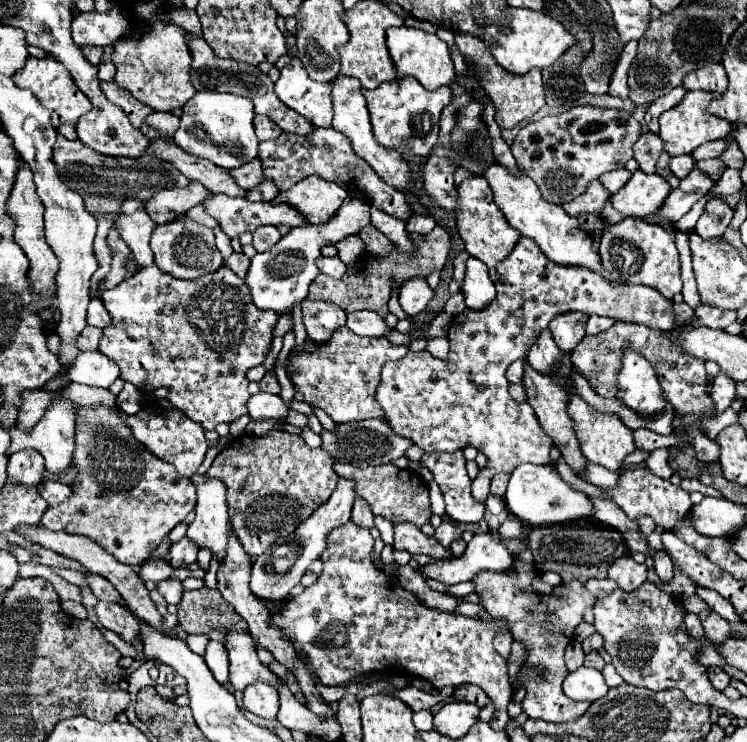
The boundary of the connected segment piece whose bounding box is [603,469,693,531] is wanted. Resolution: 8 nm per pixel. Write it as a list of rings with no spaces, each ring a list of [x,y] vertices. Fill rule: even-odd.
[[[625,469],[625,471],[621,471],[617,485],[613,489],[603,489],[603,493],[607,495],[609,501],[613,501],[617,507],[621,507],[629,519],[637,521],[637,519],[649,515],[665,531],[671,531],[675,527],[675,523],[683,515],[687,515],[691,505],[693,505],[687,491],[683,491],[681,487],[673,485],[667,479],[657,477],[649,469]]]

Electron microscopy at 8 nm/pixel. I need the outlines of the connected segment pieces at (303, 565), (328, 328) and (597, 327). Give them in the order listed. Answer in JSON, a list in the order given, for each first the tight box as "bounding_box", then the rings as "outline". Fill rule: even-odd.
[{"bounding_box":[249,477,355,601],"outline":[[[339,477],[337,489],[323,507],[319,507],[313,515],[309,515],[303,523],[299,523],[295,533],[287,537],[279,537],[263,555],[255,557],[251,565],[251,581],[249,581],[251,591],[265,601],[285,601],[289,597],[289,591],[301,581],[309,563],[319,559],[319,555],[323,553],[325,537],[329,535],[329,531],[345,525],[351,519],[353,501],[355,501],[355,483],[351,479]]]},{"bounding_box":[301,299,345,343],"outline":[[[303,299],[301,311],[307,335],[315,343],[325,343],[331,337],[331,331],[345,325],[345,311],[327,301]]]},{"bounding_box":[587,315,615,335],"outline":[[[591,315],[589,321],[587,321],[587,335],[597,335],[597,333],[601,333],[601,331],[607,331],[613,323],[615,323],[615,319],[611,319],[611,317]]]}]

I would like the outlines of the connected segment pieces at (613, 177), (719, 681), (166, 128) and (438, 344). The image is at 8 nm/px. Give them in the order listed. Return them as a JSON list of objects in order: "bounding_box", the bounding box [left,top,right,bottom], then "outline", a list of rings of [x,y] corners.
[{"bounding_box":[599,169,631,193],"outline":[[[617,169],[617,171],[609,171],[609,173],[605,173],[605,175],[601,175],[599,177],[599,181],[611,191],[611,193],[617,193],[629,179],[631,179],[631,171],[627,171],[627,169]]]},{"bounding_box":[709,667,731,691],"outline":[[[713,667],[711,671],[709,671],[709,679],[711,679],[711,683],[713,683],[713,687],[717,689],[717,691],[723,691],[727,685],[729,685],[729,681],[731,681],[731,677],[719,667]]]},{"bounding_box":[145,113,179,137],"outline":[[[151,113],[151,115],[147,115],[145,123],[169,137],[173,137],[173,133],[179,127],[179,119],[173,113]]]},{"bounding_box":[425,337,449,359],"outline":[[[433,337],[433,339],[427,339],[427,347],[425,347],[431,355],[439,357],[439,359],[447,359],[447,353],[449,353],[449,341],[447,337]]]}]

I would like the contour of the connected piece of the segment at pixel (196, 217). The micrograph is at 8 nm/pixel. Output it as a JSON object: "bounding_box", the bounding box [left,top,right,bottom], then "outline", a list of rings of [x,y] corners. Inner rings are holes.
{"bounding_box":[187,203,219,229],"outline":[[[203,203],[195,205],[193,209],[189,209],[189,211],[187,211],[187,215],[189,215],[193,221],[197,221],[197,223],[203,223],[203,225],[207,225],[207,227],[211,227],[211,229],[215,229],[215,227],[219,225],[219,223],[215,223],[215,219],[213,219],[211,215],[207,215],[207,211],[205,211]]]}

